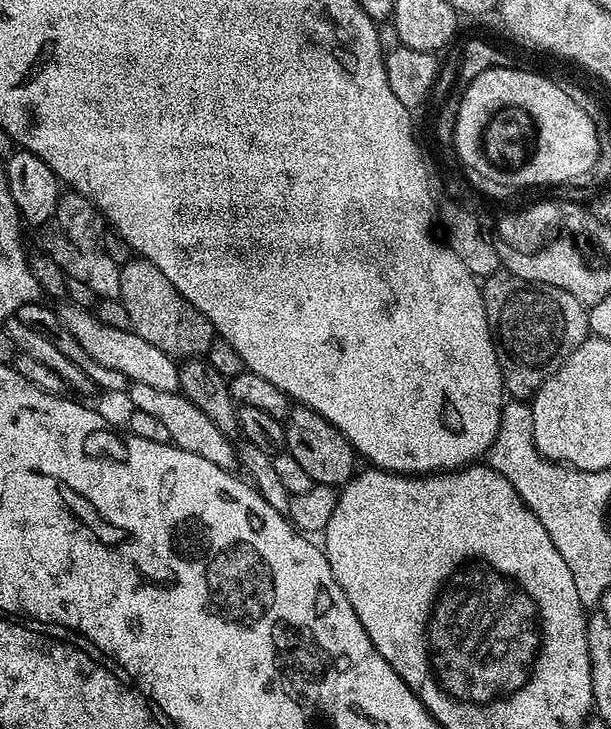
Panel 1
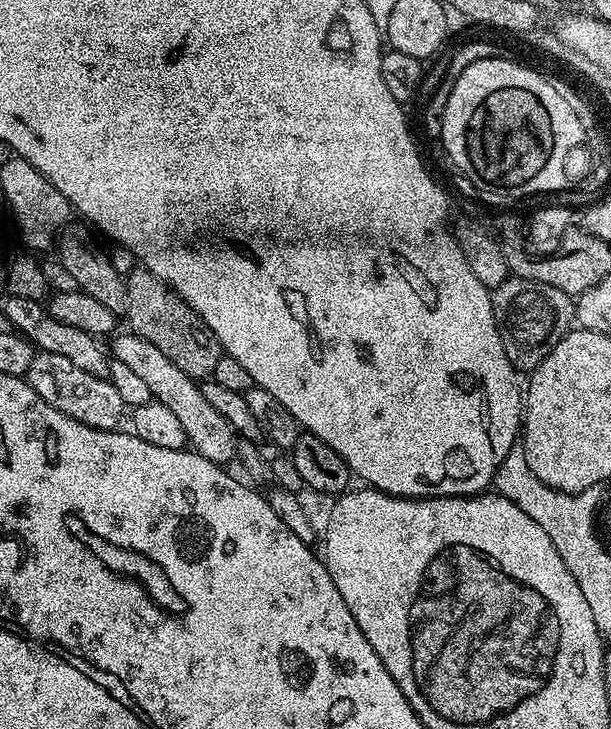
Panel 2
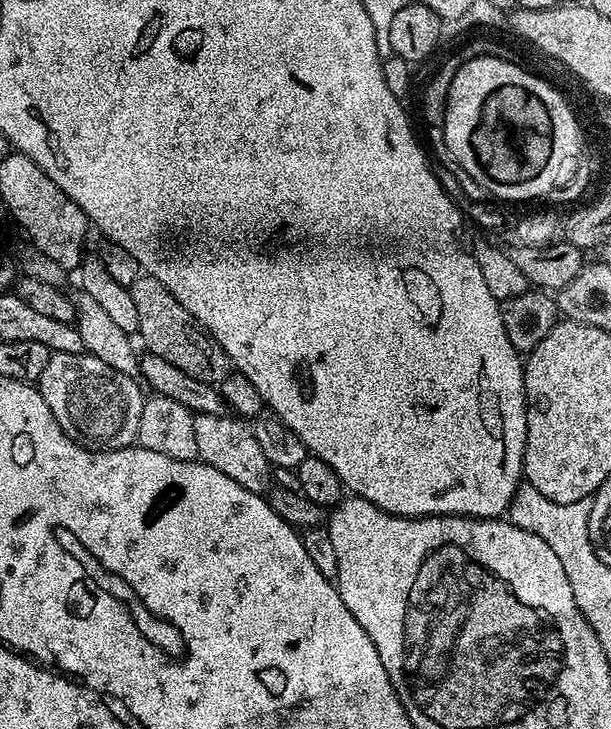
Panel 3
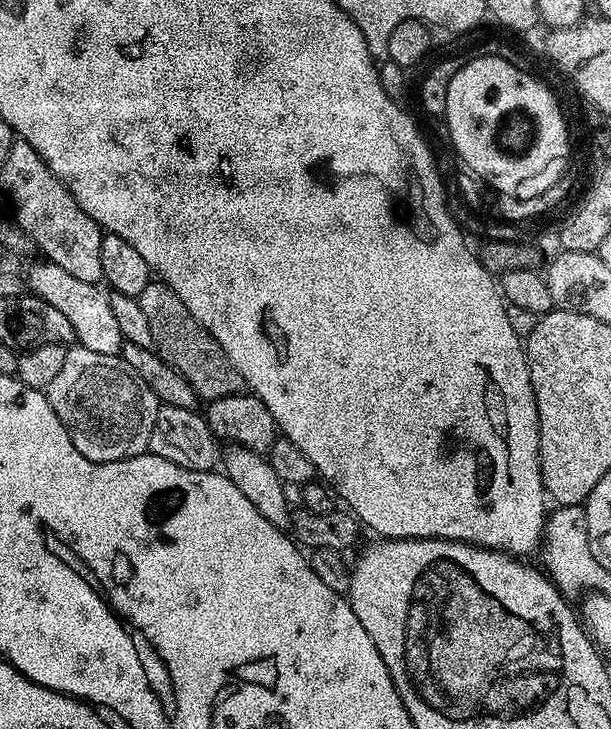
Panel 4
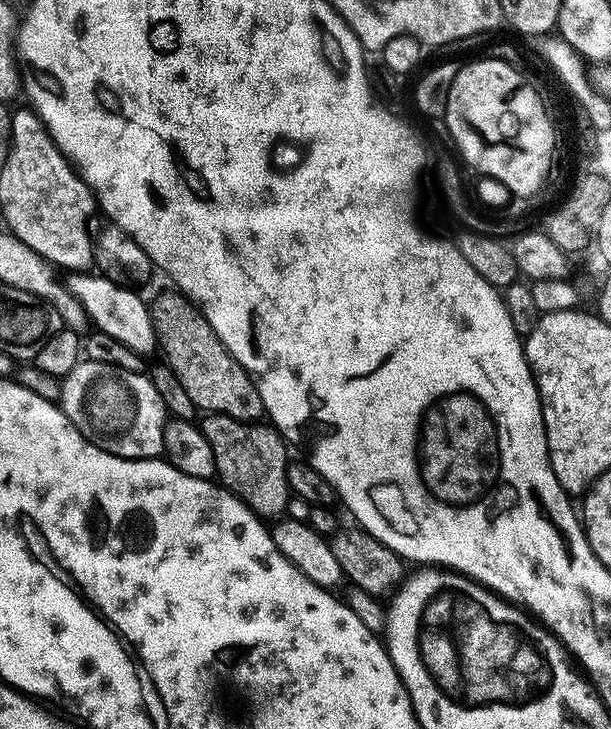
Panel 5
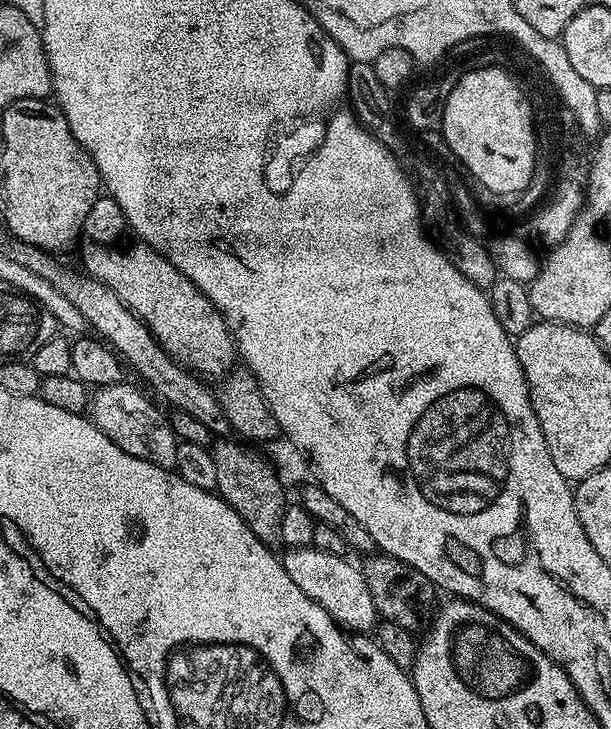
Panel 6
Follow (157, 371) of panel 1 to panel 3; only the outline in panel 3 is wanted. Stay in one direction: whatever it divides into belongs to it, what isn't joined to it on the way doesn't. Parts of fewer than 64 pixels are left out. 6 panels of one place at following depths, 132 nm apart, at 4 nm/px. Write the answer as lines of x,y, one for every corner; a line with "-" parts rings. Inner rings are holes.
197,412
192,421
194,439
198,442
198,457
203,463
214,466
214,470
222,470
226,478
234,478
238,486
251,492
264,494
273,487
273,467
269,464
266,454
262,454
258,438
254,438
251,427
243,419
232,414
215,416

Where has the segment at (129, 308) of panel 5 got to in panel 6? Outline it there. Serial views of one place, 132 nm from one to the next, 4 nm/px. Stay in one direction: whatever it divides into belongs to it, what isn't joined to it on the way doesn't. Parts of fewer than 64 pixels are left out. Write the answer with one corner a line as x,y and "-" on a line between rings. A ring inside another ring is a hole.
17,241
11,247
9,255
16,262
29,267
30,270
34,271
34,274
41,275
52,286
57,287
74,306
78,307
84,320
91,327
94,326
93,331
117,351
127,363
137,360
138,363
147,366
148,374
152,377
150,384
155,390
153,393
159,399
168,397
172,402
189,401
188,404
183,405
182,410
184,412
194,416
213,435
224,436
229,433
229,422
223,416
224,411
221,408
219,397
215,393
210,394
209,390
202,384
203,381
200,381
189,370
181,368
171,356
165,354
164,348
156,342
152,332
125,306
112,288
106,287
100,280
83,274
81,271
77,270
76,272
62,266
53,253
45,252
43,248
35,248
32,244
27,244
24,241

